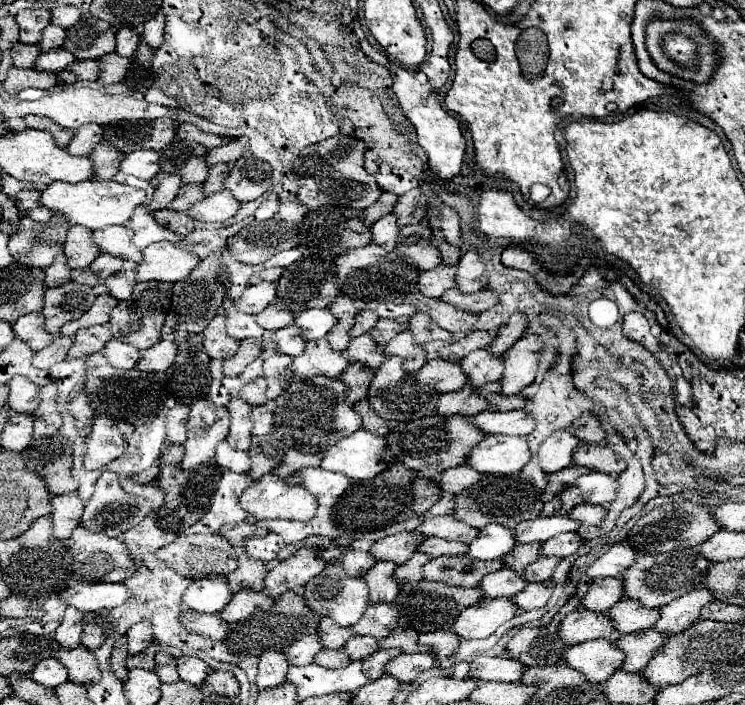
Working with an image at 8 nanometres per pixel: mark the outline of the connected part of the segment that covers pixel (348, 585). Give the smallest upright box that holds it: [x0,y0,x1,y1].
[304,566,368,628]

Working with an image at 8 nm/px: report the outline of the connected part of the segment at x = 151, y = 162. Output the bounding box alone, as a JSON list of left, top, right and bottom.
[120,150,160,180]

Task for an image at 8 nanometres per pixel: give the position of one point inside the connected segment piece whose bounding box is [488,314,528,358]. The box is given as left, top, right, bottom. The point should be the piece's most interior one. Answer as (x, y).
(513, 328)

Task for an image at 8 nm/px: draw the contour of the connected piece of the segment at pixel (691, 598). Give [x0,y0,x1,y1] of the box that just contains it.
[652,590,714,634]

